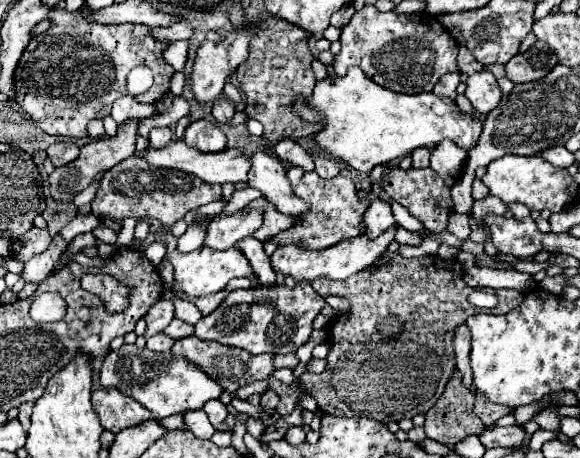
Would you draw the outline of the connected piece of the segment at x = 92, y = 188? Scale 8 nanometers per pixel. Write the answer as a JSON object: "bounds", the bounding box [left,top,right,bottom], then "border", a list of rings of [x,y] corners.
{"bounds":[72,176,100,208],"border":[[[100,176],[84,190],[84,192],[80,192],[72,202],[74,202],[74,206],[76,208],[80,208],[80,206],[84,206],[84,204],[90,204],[92,202],[92,196],[94,196],[94,192],[96,192],[96,184],[98,184],[98,180],[100,180]]]}

